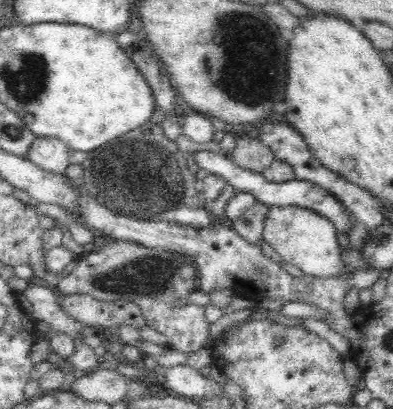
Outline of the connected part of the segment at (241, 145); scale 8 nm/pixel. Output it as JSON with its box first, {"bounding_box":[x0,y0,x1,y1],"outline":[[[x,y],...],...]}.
{"bounding_box":[230,138,275,173],"outline":[[[240,138],[235,142],[230,158],[234,164],[246,170],[261,173],[272,164],[275,156],[274,152],[259,139]]]}

